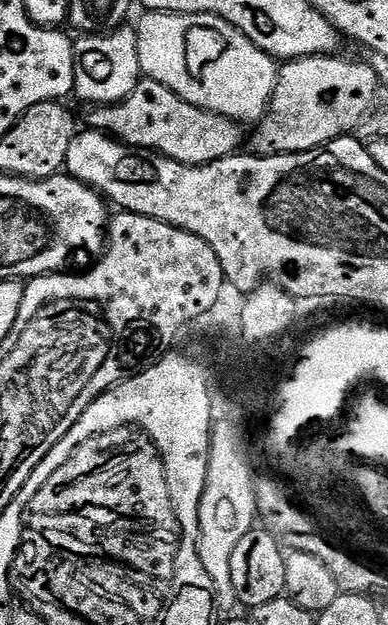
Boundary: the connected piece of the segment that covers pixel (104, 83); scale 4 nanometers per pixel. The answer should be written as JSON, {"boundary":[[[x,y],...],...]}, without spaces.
{"boundary":[[[122,25],[115,31],[89,33],[73,45],[75,57],[76,98],[81,98],[88,105],[108,105],[122,103],[137,88],[143,76],[139,65],[139,45],[137,33],[132,26]]]}

